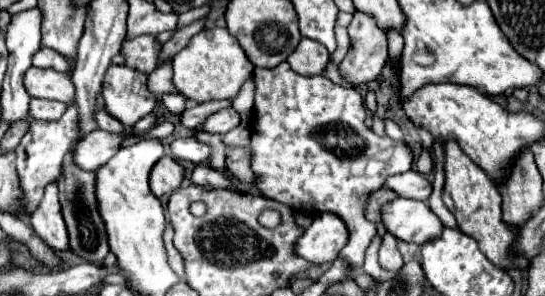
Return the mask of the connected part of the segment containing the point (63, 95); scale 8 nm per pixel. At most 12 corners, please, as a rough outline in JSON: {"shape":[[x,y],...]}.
{"shape":[[29,68],[23,86],[31,98],[73,102],[67,74]]}

